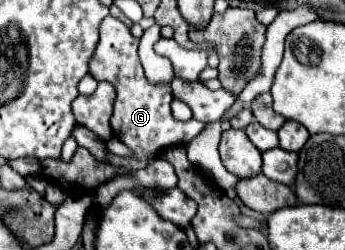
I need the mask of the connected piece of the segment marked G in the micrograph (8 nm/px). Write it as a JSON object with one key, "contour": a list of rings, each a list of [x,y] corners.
{"contour":[[[106,17],[100,25],[100,41],[90,59],[90,75],[98,81],[108,81],[116,89],[114,99],[114,115],[110,119],[110,127],[114,137],[118,137],[130,151],[136,161],[150,163],[156,155],[166,149],[188,145],[202,129],[204,123],[190,119],[190,123],[182,123],[172,117],[172,89],[168,83],[152,85],[138,59],[138,39],[130,33],[130,29],[114,19]]]}

